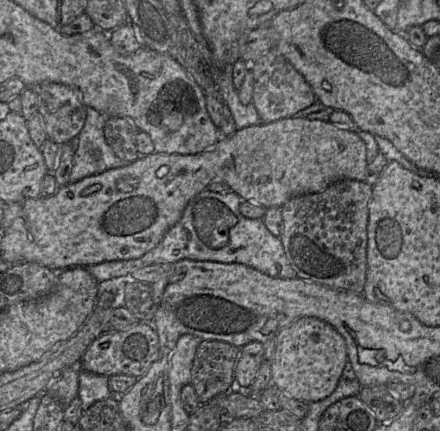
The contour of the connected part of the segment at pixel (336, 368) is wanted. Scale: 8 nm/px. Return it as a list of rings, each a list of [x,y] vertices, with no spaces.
[[[303,317],[283,328],[276,336],[271,362],[272,385],[295,400],[308,404],[319,402],[335,391],[347,362],[343,336],[320,319]]]

